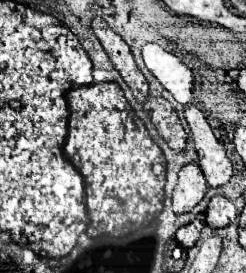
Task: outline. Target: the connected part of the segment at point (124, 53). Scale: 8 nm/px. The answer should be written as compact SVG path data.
M94 17L90 23L94 35L100 39L100 45L104 47L104 51L108 53L112 65L116 67L116 71L122 75L122 79L126 81L126 85L132 89L132 95L144 103L144 99L148 97L148 83L144 79L144 75L140 73L140 69L134 63L134 57L128 49L128 45L122 41L122 37L110 29L110 25L100 19Z

